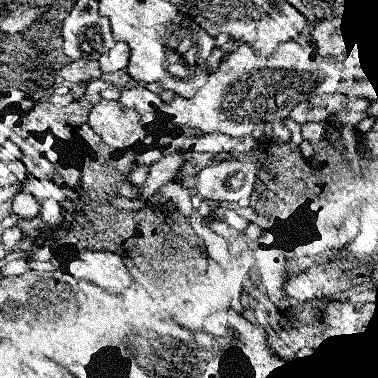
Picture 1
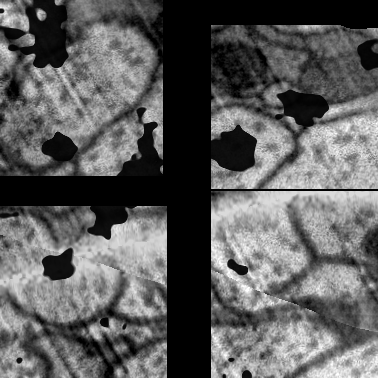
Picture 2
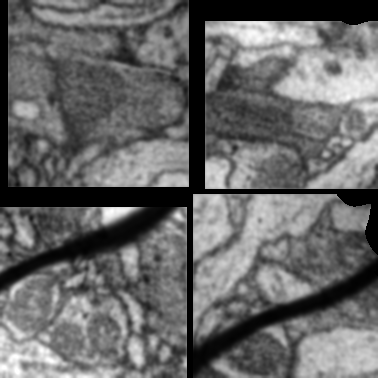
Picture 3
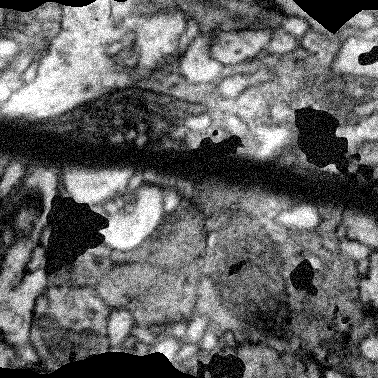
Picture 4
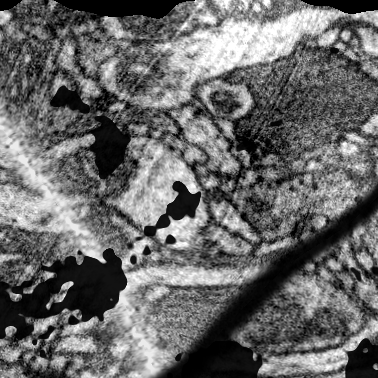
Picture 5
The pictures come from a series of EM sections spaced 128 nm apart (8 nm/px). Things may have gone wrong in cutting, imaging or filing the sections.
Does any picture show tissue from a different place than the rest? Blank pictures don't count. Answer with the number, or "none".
2

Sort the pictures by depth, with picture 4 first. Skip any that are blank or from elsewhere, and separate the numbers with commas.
4, 3, 5, 1

